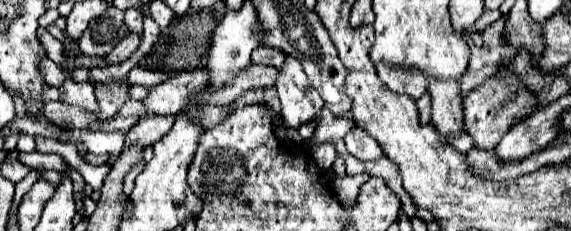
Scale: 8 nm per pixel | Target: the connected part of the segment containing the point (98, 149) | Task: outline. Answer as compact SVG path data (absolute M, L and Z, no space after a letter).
M74 130L68 136L74 142L82 140L94 156L104 156L104 154L118 156L122 152L126 132L124 130L114 130L114 132L80 132L80 130Z

